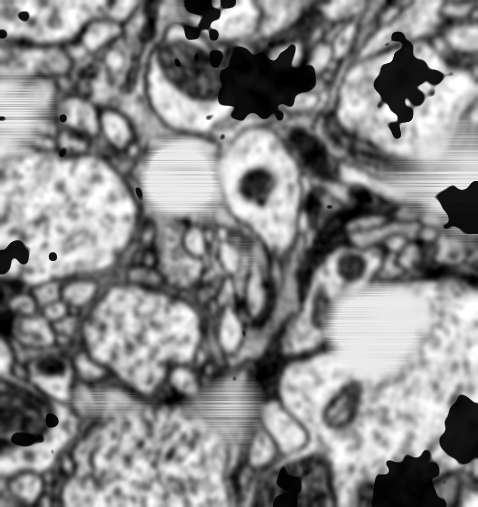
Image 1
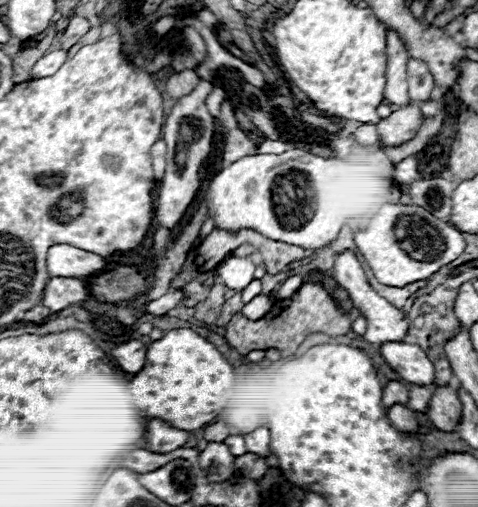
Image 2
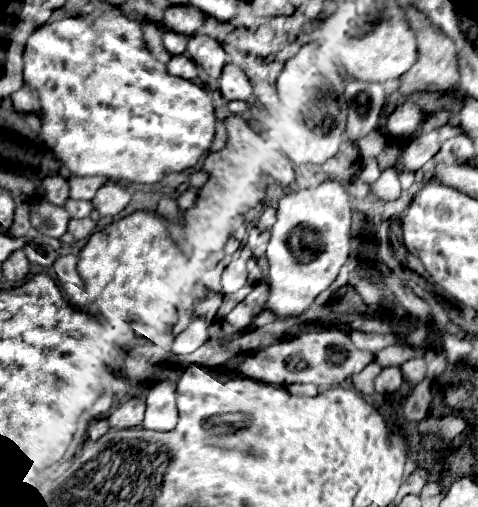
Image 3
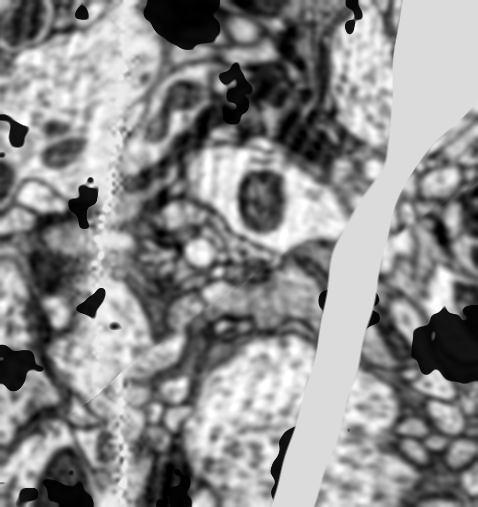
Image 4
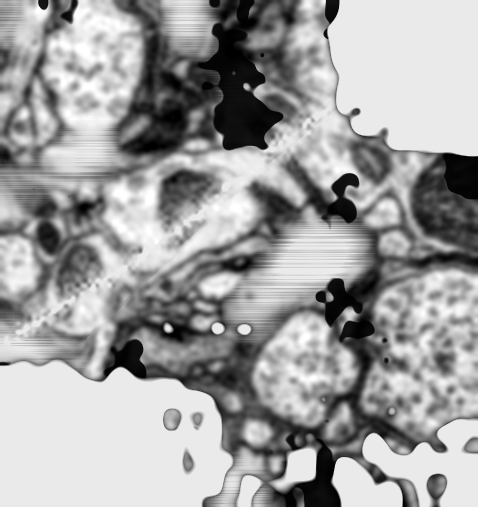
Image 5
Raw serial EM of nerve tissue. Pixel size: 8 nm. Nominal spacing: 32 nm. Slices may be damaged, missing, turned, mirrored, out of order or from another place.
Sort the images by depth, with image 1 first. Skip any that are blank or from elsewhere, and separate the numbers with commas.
1, 3, 4, 2, 5

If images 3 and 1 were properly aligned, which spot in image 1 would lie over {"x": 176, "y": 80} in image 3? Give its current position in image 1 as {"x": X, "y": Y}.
{"x": 73, "y": 161}

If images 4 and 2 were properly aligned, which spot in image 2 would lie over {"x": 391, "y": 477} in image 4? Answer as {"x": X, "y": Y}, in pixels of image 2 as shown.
{"x": 408, "y": 456}

